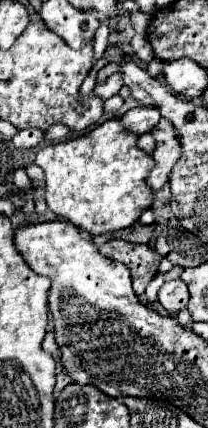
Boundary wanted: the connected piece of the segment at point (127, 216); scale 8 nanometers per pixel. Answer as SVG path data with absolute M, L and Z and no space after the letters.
M118 118L106 120L84 136L44 146L36 154L34 164L46 174L48 208L90 236L116 232L134 224L154 200L144 182L154 160L136 146L136 134L122 130Z

